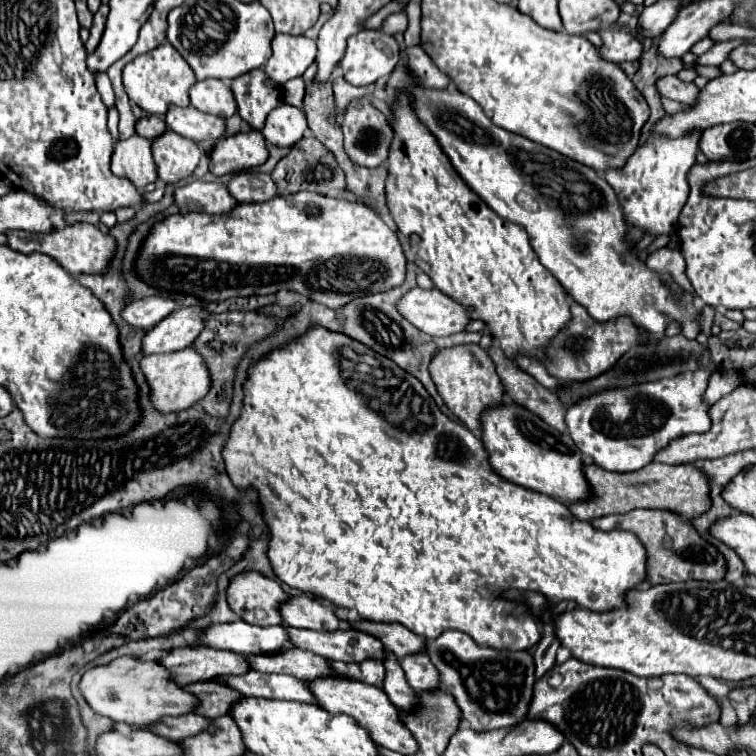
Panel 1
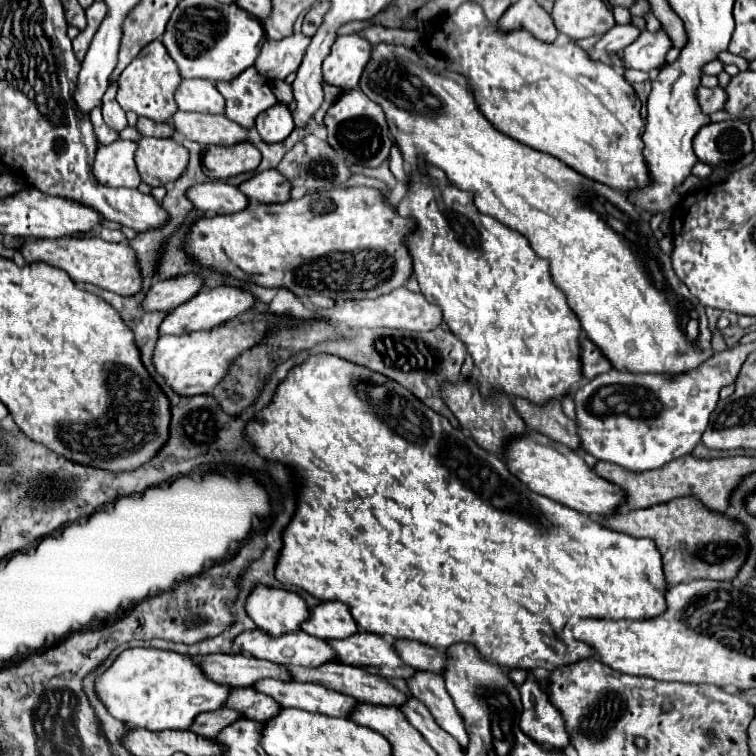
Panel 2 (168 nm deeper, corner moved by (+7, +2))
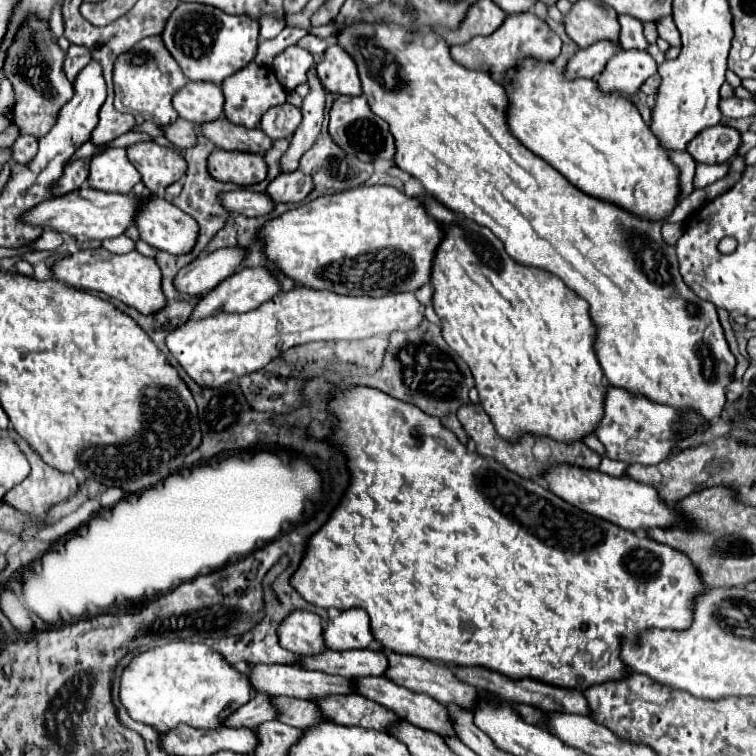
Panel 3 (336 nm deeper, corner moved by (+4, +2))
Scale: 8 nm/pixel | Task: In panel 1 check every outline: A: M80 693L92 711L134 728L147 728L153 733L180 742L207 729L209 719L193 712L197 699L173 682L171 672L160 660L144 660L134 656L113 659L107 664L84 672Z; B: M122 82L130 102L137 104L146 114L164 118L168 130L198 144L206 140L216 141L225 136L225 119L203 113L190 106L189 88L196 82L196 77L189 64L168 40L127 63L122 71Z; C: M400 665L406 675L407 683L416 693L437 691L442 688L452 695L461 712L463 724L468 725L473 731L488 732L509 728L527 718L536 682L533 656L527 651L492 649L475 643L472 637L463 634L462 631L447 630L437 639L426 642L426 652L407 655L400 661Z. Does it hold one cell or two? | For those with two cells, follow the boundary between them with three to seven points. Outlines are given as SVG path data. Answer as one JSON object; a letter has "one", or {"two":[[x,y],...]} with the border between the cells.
{"A":{"two":[[192,712],[178,716],[165,716],[155,724],[145,727]]},"B":{"two":[[190,106],[171,105],[166,110],[165,117]]},"C":{"two":[[426,652],[425,654],[437,669],[441,687]]}}

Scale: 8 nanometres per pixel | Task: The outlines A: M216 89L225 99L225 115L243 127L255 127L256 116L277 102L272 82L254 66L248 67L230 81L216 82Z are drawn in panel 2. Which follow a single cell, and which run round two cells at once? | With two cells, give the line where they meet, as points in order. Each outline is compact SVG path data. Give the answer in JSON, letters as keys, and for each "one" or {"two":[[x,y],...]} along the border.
{"A":"one"}

